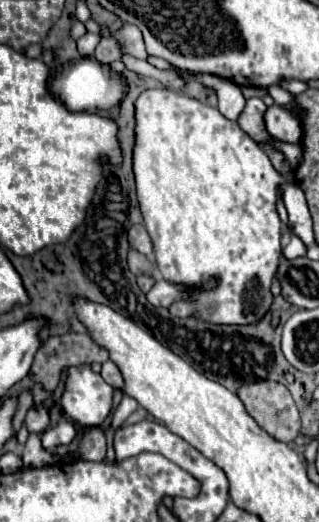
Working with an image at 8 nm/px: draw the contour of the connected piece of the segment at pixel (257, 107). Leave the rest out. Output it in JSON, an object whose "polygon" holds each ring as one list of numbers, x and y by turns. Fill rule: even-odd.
{"polygon":[[251,97,247,101,243,115,237,121,239,127,259,143,267,141,267,131,265,131,265,125,263,125,263,113,265,113,265,103,259,97]]}

